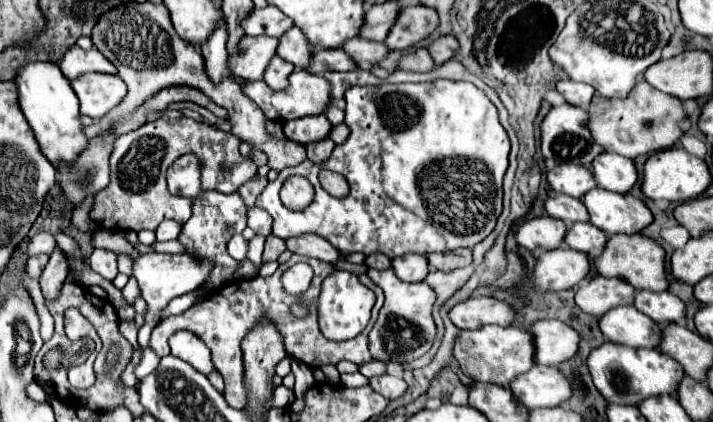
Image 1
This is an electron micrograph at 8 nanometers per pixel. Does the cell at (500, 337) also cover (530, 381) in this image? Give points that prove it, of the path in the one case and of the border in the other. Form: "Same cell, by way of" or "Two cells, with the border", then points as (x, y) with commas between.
Two cells, with the border (509, 388), (511, 382), (515, 380), (517, 376), (521, 376), (521, 374), (528, 372), (536, 363)

